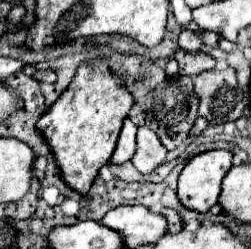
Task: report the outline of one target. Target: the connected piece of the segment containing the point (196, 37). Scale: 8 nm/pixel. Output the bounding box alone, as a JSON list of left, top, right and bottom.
[178,29,206,51]

